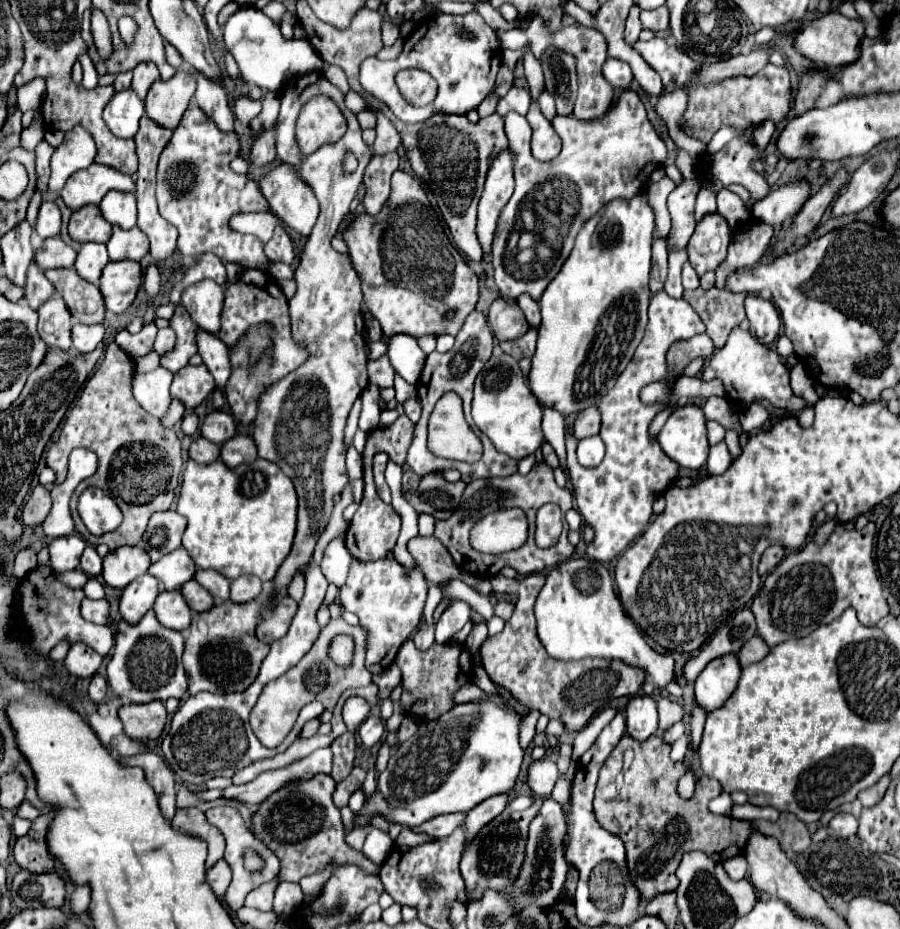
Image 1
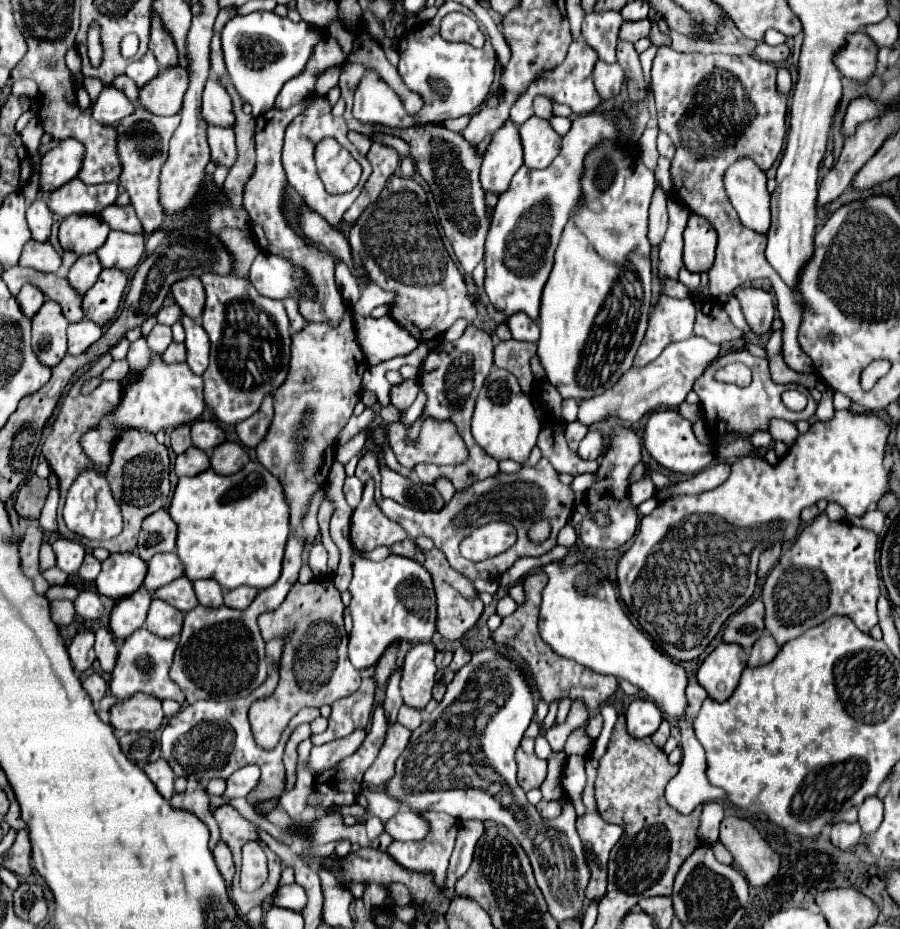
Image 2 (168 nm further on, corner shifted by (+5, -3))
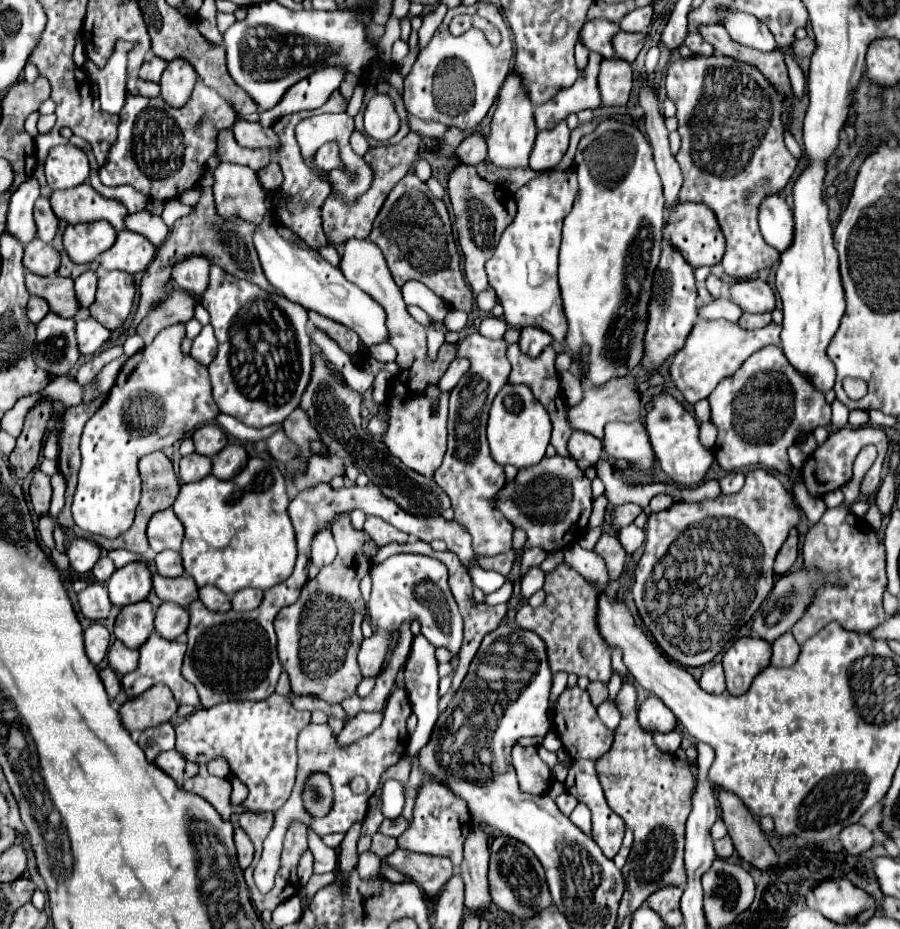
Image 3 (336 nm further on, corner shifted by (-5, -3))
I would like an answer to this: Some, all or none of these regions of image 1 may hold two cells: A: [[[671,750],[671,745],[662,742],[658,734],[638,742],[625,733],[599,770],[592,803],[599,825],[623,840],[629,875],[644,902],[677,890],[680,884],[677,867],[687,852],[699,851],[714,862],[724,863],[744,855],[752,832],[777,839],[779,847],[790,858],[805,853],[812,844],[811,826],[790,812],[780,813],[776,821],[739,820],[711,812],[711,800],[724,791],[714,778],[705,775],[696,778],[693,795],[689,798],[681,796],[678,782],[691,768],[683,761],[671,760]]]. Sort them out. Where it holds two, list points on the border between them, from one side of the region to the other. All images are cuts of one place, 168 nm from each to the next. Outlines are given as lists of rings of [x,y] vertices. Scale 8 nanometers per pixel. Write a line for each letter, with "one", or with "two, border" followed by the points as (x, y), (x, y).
A: one

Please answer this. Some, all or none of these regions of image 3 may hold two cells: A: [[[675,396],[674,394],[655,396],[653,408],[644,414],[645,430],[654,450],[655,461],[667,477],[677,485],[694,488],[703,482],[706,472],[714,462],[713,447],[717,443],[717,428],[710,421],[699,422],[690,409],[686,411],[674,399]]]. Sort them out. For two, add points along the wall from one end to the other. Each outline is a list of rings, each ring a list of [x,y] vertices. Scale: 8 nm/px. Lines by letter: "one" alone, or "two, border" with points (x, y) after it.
A: two, border (699, 422), (698, 438), (707, 448), (712, 450)

